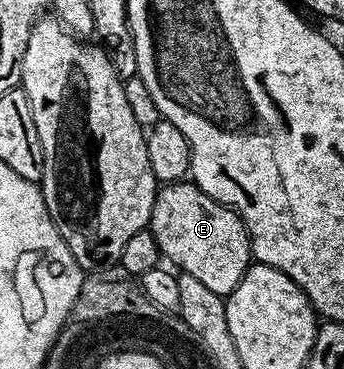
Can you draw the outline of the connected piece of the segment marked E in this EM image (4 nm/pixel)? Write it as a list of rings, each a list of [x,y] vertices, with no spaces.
[[[192,181],[166,183],[158,190],[148,230],[153,232],[162,256],[170,259],[168,262],[178,272],[191,274],[224,297],[233,292],[251,266],[249,233],[244,221],[232,207],[217,203]]]

